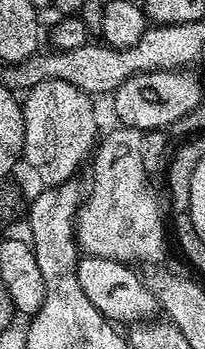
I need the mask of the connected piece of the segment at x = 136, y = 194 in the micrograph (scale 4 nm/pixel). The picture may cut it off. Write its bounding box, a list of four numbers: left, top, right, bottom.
[74,125,168,264]

